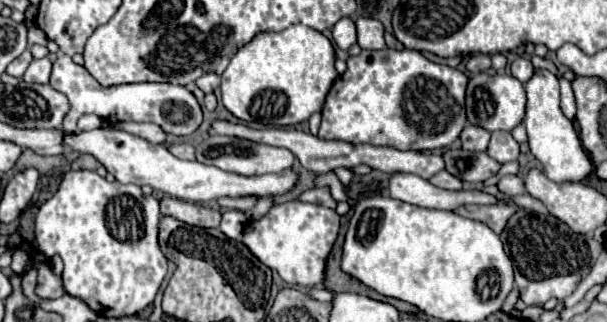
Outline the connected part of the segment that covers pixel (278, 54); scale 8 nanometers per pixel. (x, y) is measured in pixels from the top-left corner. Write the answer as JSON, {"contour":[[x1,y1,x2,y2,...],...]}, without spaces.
{"contour":[[291,25,285,31,279,33,261,33,251,43,241,47,235,57,231,59,229,67,221,75,220,89,222,102,227,111,231,111,241,121,257,121,263,125,297,125,307,121,315,111,321,111,325,97,331,89,331,83,337,77,337,71,333,67,335,63,335,51,331,41,305,25]]}

